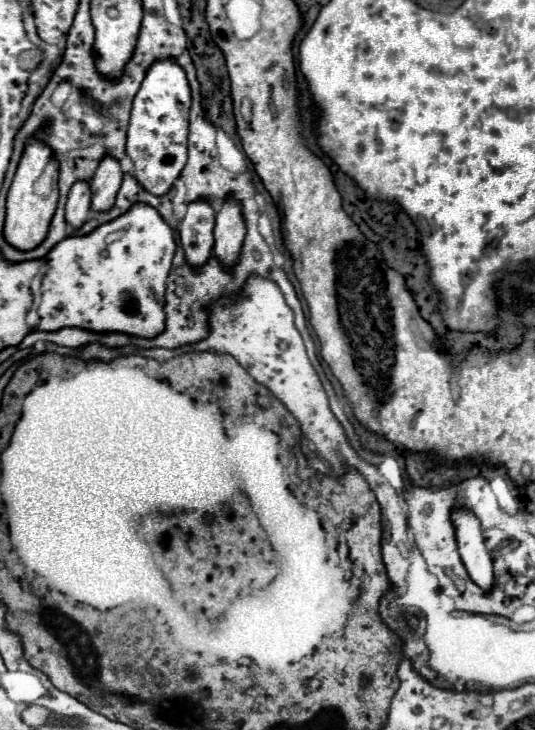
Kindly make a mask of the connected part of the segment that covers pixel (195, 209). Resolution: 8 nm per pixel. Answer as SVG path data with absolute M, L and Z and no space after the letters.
M200 200L188 204L188 212L180 224L180 240L186 254L186 264L202 268L212 258L214 246L214 208Z

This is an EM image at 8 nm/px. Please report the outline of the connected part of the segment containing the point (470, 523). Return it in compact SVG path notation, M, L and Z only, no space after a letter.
M454 510L452 522L456 528L456 542L462 562L472 578L474 584L490 592L494 586L494 572L492 572L492 556L484 546L482 528L478 518L468 510Z

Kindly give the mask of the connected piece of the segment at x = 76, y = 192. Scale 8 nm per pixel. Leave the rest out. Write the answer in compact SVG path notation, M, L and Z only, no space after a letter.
M76 182L70 188L68 202L66 202L66 222L78 230L90 218L90 186L88 182Z

